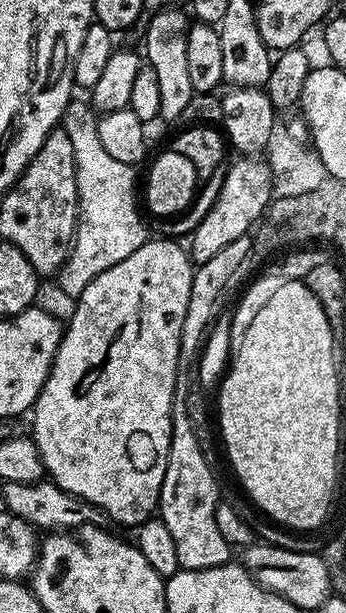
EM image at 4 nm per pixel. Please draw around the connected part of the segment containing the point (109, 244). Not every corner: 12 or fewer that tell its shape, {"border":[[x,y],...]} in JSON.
{"border":[[72,98],[79,223],[59,288],[78,298],[149,238],[136,169],[97,138],[97,113]]}

